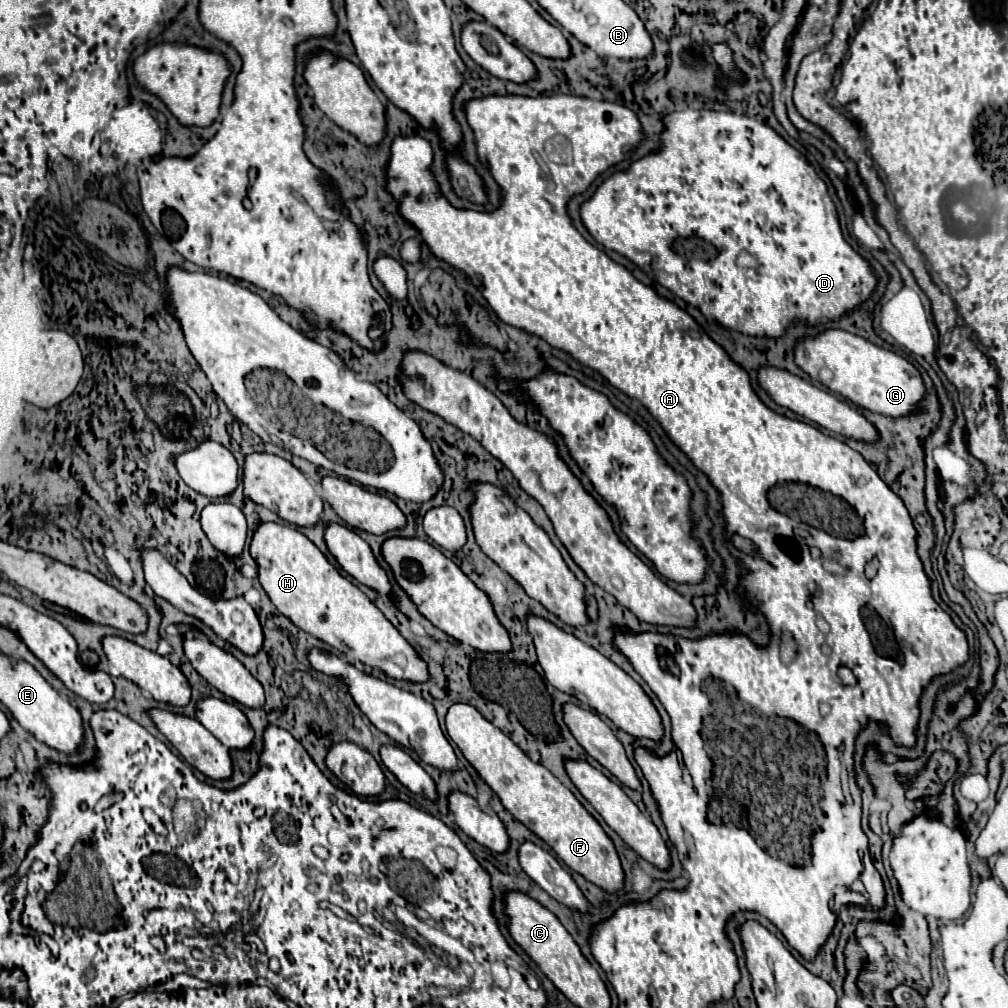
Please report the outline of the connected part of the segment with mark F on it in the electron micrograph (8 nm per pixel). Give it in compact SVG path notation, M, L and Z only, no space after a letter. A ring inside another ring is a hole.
M454 704L446 714L446 728L452 742L462 750L486 784L498 794L504 808L530 832L544 840L556 856L588 882L614 894L624 888L624 870L614 842L580 804L580 800L544 766L532 762L504 732L490 724L470 704Z

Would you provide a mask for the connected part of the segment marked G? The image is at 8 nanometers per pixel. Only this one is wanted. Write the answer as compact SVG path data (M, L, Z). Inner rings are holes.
M826 330L816 338L808 338L796 346L796 364L816 382L824 384L834 394L840 394L842 398L850 400L852 404L866 408L876 414L884 416L910 416L912 412L918 412L918 404L924 400L926 386L922 382L920 372L902 356L898 356L892 350L884 350L860 336L854 336L846 330Z

